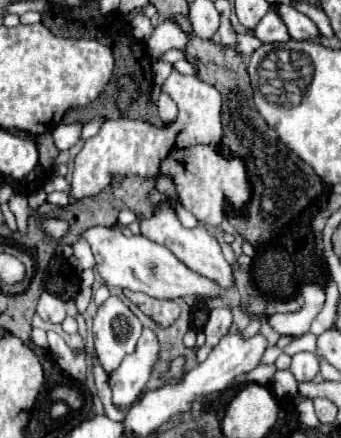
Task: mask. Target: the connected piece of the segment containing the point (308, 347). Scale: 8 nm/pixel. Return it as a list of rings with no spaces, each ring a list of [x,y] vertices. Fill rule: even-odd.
[[[306,333],[300,337],[295,338],[286,348],[282,351],[290,356],[297,352],[307,351],[316,352],[317,336],[311,333]]]

